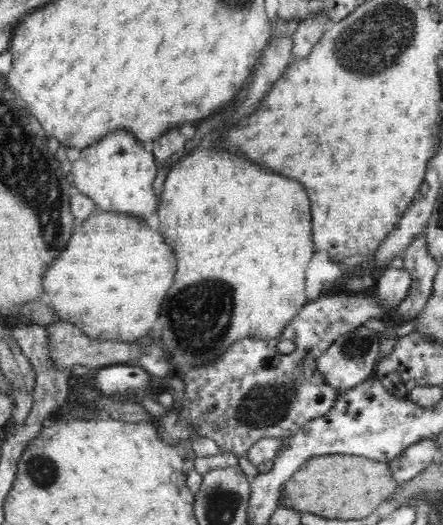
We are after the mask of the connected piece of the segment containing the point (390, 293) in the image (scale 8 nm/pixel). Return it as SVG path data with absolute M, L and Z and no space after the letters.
M386 268L376 281L377 297L389 311L396 311L408 297L410 286L409 272L404 268Z

